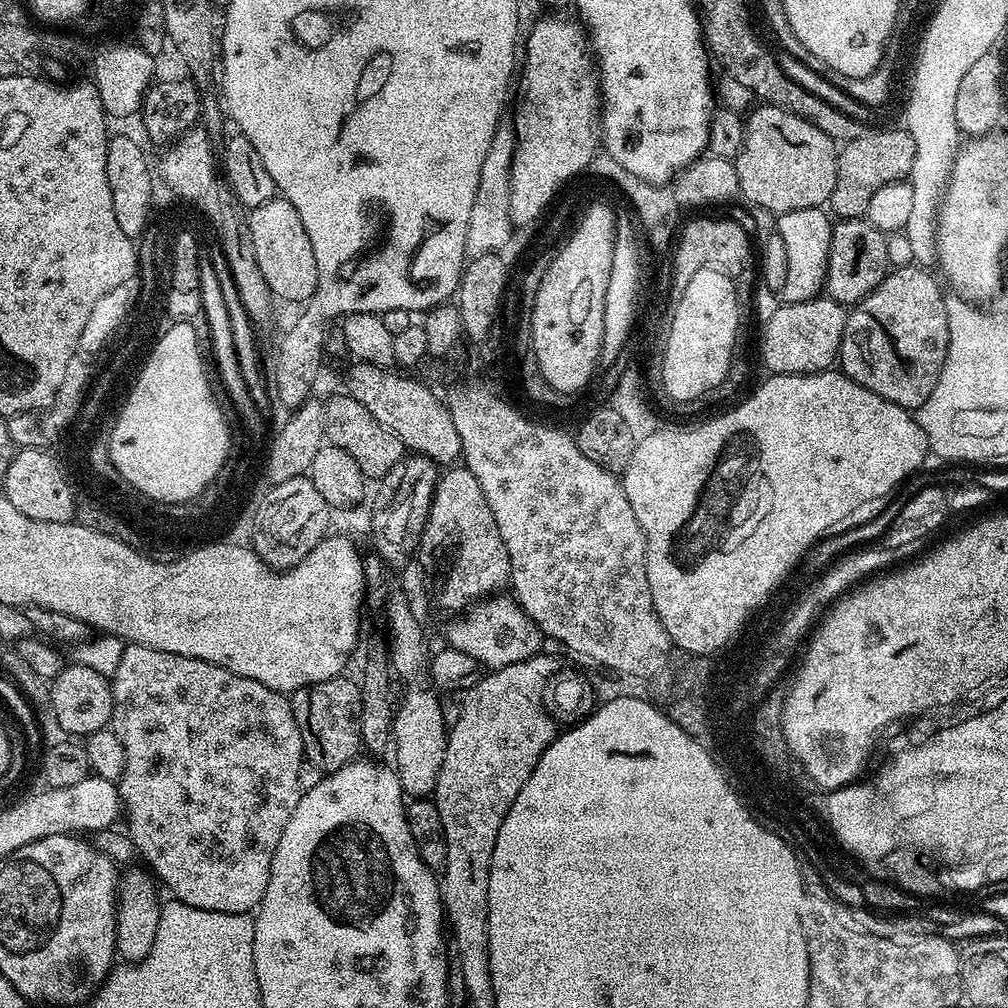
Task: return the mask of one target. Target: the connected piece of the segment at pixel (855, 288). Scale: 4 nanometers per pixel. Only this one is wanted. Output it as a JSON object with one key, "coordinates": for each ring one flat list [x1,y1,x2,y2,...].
{"coordinates":[[867,218,837,219,832,225,828,269,823,286,828,299,845,306,855,306,867,298,890,271,887,245,888,236,875,228]]}

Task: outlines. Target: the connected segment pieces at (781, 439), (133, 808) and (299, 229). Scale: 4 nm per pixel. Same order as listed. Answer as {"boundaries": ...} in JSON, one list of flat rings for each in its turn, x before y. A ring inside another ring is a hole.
{"boundaries":[[[839,370,814,372,806,376,782,376,772,374,765,384,755,386,749,402,744,408,729,407,715,423,708,421,708,427,696,432,662,432,652,439,645,440,636,452,632,466,622,475,624,493,642,526,646,542,646,578,650,582,650,594,655,595,660,615,664,617,664,631,679,640,678,648,690,651,694,655,710,656,712,650,718,650,724,640,736,631,736,625,748,611,756,612,764,604,764,599,783,582,792,567,799,565,813,545,828,536,847,516,852,516,863,504,871,500,880,500,887,492,903,485,913,474,919,473,924,459,929,459,928,439,918,426,909,409,898,406,860,384,855,384,849,376]],[[128,644,125,647,122,662,118,662,118,670,112,673,110,683,112,686,110,727,118,734,126,750,126,766,118,781,120,803,126,820,128,816,126,832,132,837,134,846,139,852,139,859,141,861,144,859,143,863,151,869,155,879,161,885,164,883,172,891,171,895,186,906,215,912,251,913,266,894,266,882,270,882,270,862,274,862,274,850,278,850,278,838,282,838,282,830,286,830,286,822,290,822,290,814,294,814,294,806,298,806,302,795,302,789,298,786,298,766,306,757,291,699,285,693,275,692,270,686,262,686,262,682,242,678,222,666,214,666,210,662,202,662,198,658,182,654,170,654,166,650,154,650,141,644]],[[273,198,251,209,246,221,258,258,258,270,262,270,262,278,266,278,270,290,282,298,307,302,318,286,318,262,314,262,314,246,310,246,310,238,306,238,306,226,302,226,298,210,286,199]]]}

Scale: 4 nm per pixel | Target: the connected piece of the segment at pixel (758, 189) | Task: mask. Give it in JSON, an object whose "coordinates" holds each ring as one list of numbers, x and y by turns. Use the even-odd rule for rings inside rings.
{"coordinates":[[761,103,747,113,744,141,734,163,747,203,752,206,757,204,771,214,779,214,818,208,831,201,837,155,836,141,822,134,818,126,798,118,798,114]]}

